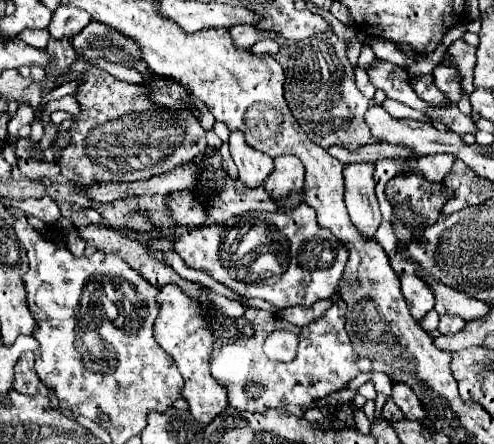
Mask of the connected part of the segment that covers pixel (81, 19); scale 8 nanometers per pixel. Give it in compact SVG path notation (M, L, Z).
M59 6L53 12L51 24L49 24L51 40L59 40L59 42L73 40L89 24L89 20L91 20L91 16L87 16L87 12L83 12L79 8Z

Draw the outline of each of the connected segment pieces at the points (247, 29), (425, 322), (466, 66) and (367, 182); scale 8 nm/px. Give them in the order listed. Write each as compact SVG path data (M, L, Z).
M237 24L235 28L229 28L231 32L231 38L235 38L235 46L237 48L251 48L253 40L261 40L261 38L275 38L275 34L271 32L263 32L263 30L257 30L249 24Z
M427 312L423 318L421 318L421 328L425 330L425 332L433 332L435 328L437 328L437 324L439 324L439 314L437 312Z
M455 40L451 46L449 46L449 60L445 60L445 64L451 64L459 70L461 74L461 84L465 88L465 92L473 92L475 86L473 86L473 68L475 68L475 50L473 46L465 44L463 40Z
M359 162L359 164L345 164L343 178L345 178L345 204L353 224L365 234L367 238L375 236L375 230L381 224L379 202L375 196L375 180L373 180L375 164Z

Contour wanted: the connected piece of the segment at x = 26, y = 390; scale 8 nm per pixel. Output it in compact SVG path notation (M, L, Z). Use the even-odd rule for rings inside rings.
M23 354L17 364L15 364L15 380L13 380L13 388L17 392L23 392L23 394L41 394L41 392L47 392L47 386L39 380L37 372L33 370L33 354Z

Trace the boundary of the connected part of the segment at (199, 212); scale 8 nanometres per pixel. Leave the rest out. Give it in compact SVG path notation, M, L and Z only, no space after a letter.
M191 190L175 192L167 198L171 208L171 218L179 226L203 226L205 224L205 208L197 202L197 194Z

